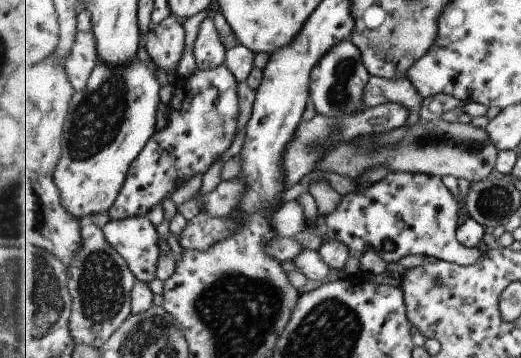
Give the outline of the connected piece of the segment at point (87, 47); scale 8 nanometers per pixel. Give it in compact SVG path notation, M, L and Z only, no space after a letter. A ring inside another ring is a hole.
M78 31L71 55L64 62L70 75L71 85L76 91L83 93L83 89L87 89L89 78L100 61L94 32Z

